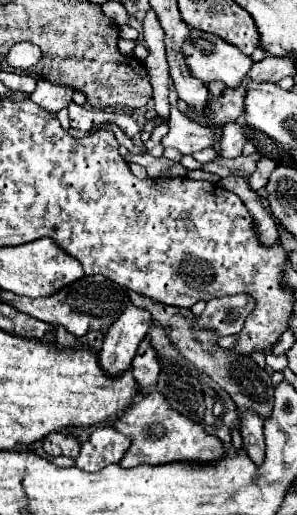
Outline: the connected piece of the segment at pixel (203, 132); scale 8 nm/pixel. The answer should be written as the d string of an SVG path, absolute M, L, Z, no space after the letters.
M176 106L170 108L170 132L162 138L162 146L176 148L182 154L192 154L202 148L212 146L212 130L202 124L194 124L184 112L178 110Z

